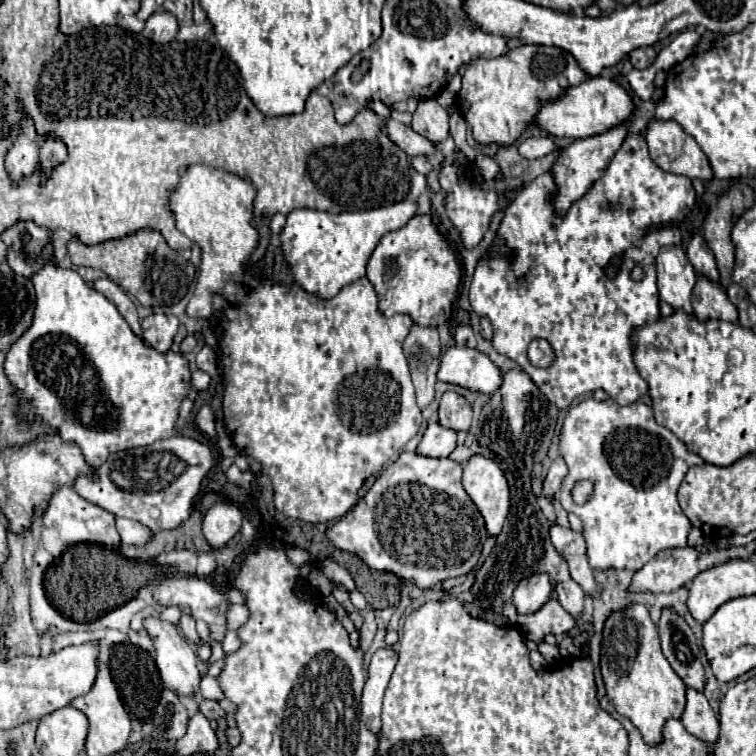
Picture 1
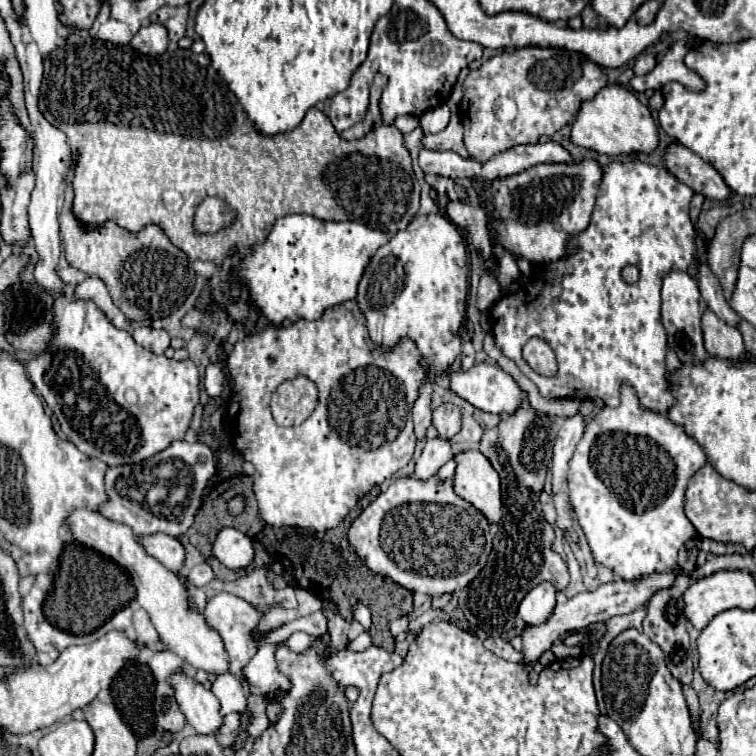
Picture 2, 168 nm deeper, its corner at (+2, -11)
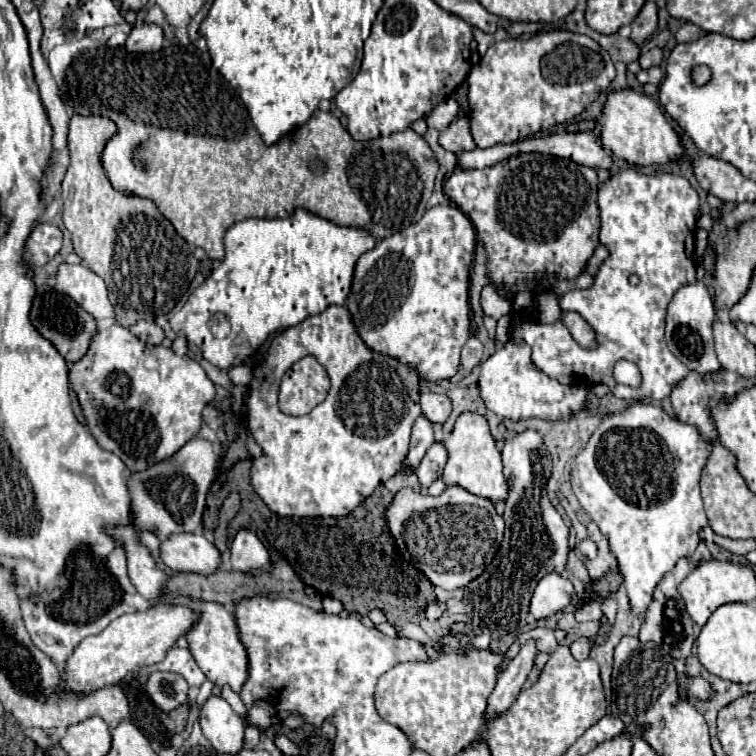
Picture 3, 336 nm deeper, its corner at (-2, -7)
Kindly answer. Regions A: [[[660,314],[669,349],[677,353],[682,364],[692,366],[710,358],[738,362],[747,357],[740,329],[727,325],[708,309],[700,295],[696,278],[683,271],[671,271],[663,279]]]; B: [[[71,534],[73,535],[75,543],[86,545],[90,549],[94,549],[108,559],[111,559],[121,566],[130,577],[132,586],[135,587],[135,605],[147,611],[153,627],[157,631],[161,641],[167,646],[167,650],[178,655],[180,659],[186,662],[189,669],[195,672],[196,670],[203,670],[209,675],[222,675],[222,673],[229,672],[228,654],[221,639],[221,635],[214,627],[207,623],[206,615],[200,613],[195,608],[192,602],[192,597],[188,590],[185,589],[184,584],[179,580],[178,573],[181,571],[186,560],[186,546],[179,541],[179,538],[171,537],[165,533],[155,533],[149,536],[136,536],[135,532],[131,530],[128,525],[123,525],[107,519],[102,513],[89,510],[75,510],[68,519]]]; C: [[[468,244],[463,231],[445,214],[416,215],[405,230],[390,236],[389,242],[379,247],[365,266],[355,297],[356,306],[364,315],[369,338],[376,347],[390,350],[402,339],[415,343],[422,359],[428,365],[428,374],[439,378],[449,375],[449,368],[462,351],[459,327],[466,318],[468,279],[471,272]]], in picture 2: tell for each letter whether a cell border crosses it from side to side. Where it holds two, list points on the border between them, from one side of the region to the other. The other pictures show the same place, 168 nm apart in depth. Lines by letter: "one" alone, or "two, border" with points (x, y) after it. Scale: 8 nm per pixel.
A: two, border (707, 309), (702, 313), (700, 322), (703, 346), (710, 357)
B: two, border (138, 536), (137, 539), (149, 554), (177, 574)
C: one

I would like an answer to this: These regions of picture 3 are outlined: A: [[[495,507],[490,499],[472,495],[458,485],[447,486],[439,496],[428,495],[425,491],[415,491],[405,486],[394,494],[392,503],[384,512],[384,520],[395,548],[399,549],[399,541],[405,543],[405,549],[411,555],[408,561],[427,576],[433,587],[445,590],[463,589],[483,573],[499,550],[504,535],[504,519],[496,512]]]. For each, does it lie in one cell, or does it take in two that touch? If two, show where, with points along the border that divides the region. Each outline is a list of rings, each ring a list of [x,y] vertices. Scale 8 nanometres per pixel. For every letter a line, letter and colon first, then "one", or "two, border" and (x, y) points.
A: one

